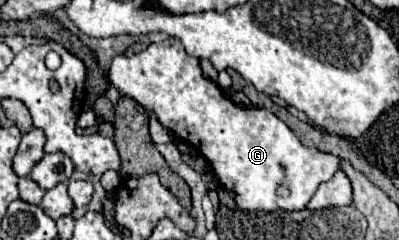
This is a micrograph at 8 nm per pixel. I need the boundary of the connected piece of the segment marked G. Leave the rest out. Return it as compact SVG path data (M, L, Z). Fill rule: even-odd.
M177 38L149 44L147 50L133 56L115 56L109 82L121 94L137 100L147 112L153 112L171 134L201 150L211 162L217 180L235 194L241 210L303 210L319 184L329 182L341 166L337 156L303 146L271 110L243 108L225 98L221 88L203 76L199 58L187 54ZM281 182L289 184L289 198L277 196L275 190Z

